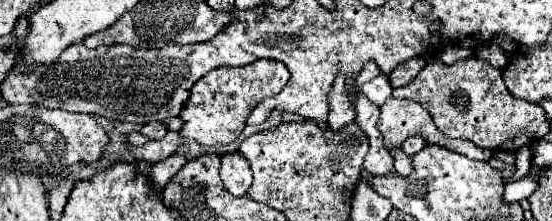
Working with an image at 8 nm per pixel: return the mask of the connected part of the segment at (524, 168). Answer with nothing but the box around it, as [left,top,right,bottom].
[511,146,531,181]

